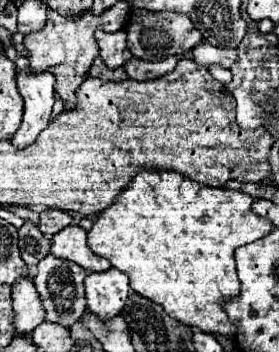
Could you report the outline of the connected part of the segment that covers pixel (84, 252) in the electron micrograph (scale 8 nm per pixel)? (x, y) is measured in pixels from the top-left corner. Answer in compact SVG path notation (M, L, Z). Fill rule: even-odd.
M66 226L62 228L58 234L54 234L52 238L52 248L50 254L76 262L82 268L90 270L90 272L102 272L110 268L110 262L102 256L96 256L88 244L86 244L86 230L82 230L80 226Z

